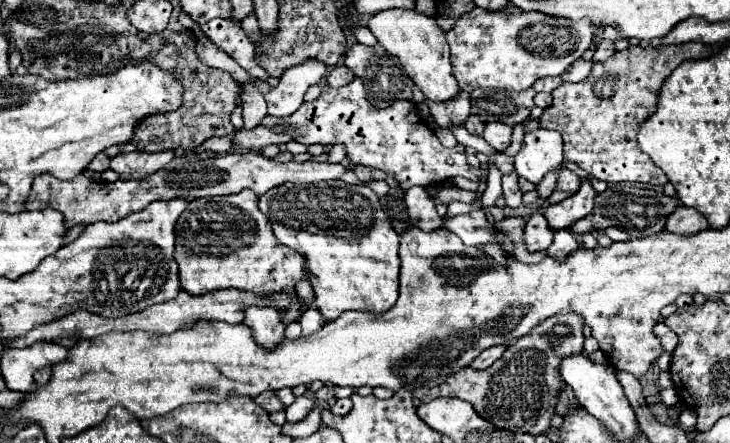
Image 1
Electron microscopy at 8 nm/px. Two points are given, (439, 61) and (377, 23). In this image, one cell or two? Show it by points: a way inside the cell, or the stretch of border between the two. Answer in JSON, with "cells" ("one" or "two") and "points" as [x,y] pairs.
{"cells":"one","points":[[437,62],[408,30]]}

